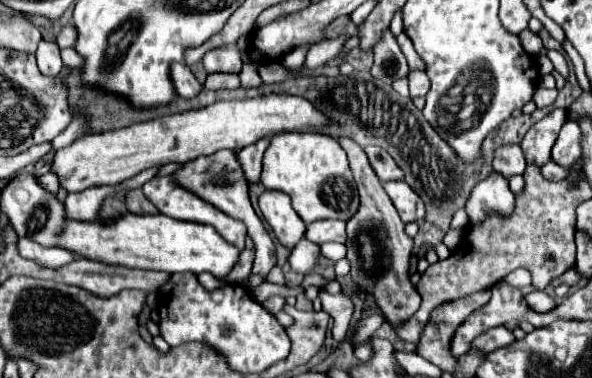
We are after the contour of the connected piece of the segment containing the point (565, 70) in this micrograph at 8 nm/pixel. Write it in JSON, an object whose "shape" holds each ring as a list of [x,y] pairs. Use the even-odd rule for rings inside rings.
{"shape":[[[549,51],[547,53],[549,55],[549,59],[551,59],[551,63],[553,63],[553,67],[555,67],[555,71],[559,73],[559,75],[563,75],[565,79],[569,77],[569,67],[567,67],[567,59],[559,53],[559,51]]]}

